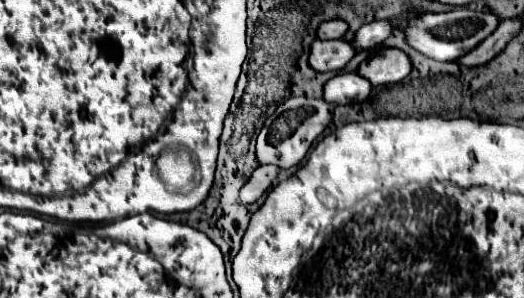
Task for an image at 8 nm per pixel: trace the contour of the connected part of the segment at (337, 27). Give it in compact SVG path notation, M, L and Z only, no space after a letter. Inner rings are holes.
M328 20L328 22L322 22L316 30L316 38L320 40L334 40L334 38L342 38L344 32L346 32L346 22L342 20Z

